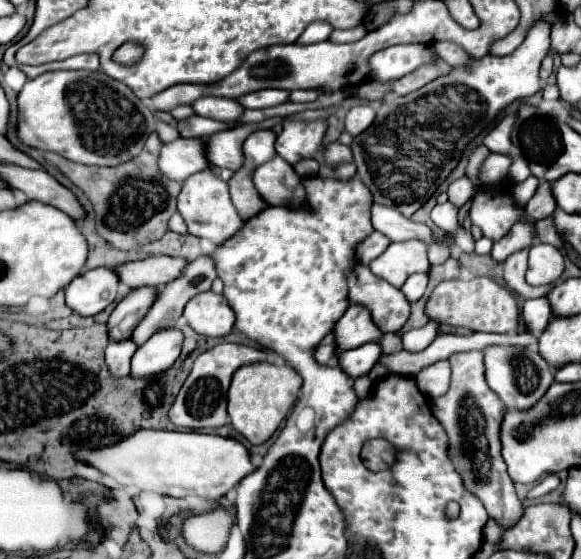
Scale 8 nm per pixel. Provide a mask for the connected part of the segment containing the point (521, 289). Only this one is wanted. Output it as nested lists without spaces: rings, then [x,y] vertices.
[[[529,248],[521,249],[521,251],[515,251],[513,255],[507,257],[507,261],[503,263],[505,265],[505,285],[523,295],[525,299],[531,299],[531,297],[543,297],[547,295],[547,291],[553,287],[553,285],[547,285],[547,287],[531,287],[527,285],[525,281],[525,273],[528,264]]]

